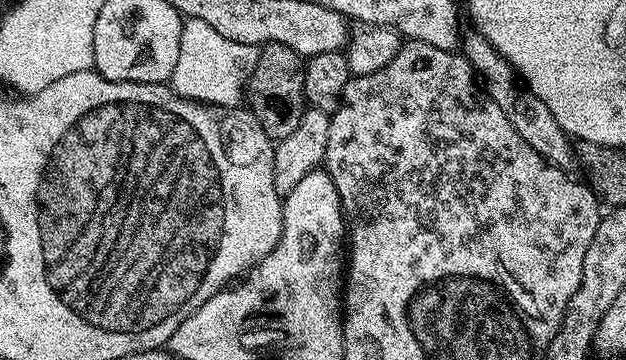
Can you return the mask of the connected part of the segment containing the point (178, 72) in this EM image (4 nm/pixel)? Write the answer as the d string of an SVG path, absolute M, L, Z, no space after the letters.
M184 19L181 30L181 50L177 54L177 66L169 84L179 96L198 100L201 104L214 104L216 108L233 108L244 99L247 79L257 66L259 48L242 44L217 34L209 22Z

